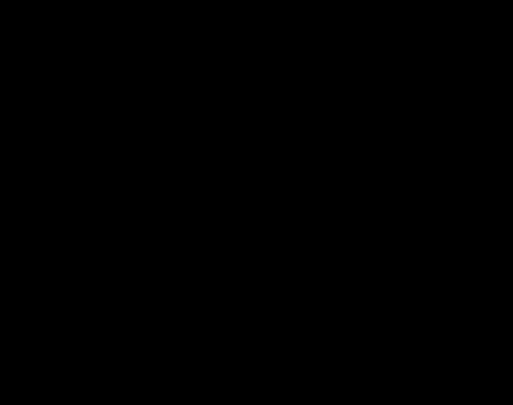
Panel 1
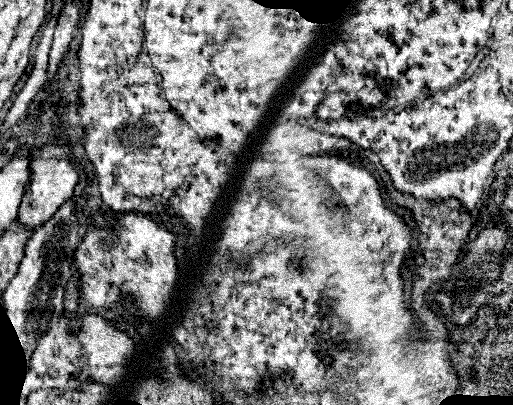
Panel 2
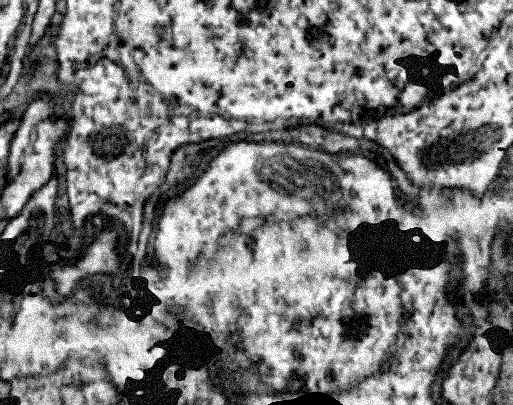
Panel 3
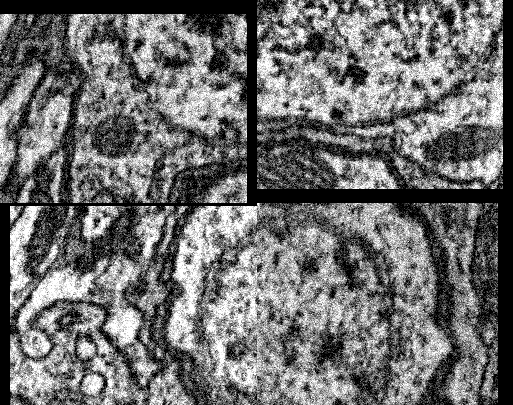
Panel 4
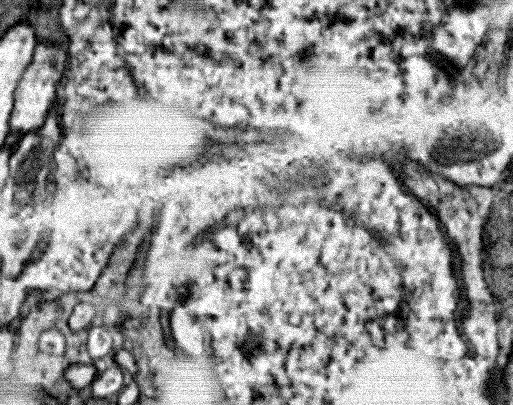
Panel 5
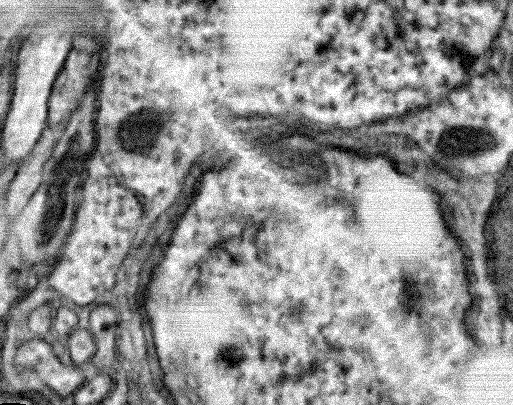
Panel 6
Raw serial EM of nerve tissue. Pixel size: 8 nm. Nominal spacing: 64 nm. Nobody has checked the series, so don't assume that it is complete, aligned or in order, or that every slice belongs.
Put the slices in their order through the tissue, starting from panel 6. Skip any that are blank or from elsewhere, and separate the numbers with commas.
6, 5, 4, 3, 2

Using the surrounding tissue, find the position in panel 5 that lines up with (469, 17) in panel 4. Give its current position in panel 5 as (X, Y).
(454, 31)

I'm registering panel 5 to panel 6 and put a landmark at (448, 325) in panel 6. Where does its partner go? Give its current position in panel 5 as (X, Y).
(447, 329)

